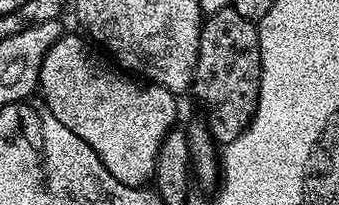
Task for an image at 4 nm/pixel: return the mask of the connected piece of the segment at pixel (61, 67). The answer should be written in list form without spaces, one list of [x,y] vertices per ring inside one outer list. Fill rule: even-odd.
[[[64,33],[45,55],[38,86],[41,95],[43,91],[42,102],[65,129],[77,133],[101,157],[117,181],[130,187],[144,186],[154,176],[162,142],[176,126],[176,96],[155,83],[144,85],[114,66],[106,67],[104,56],[91,51],[92,44],[79,35]]]

